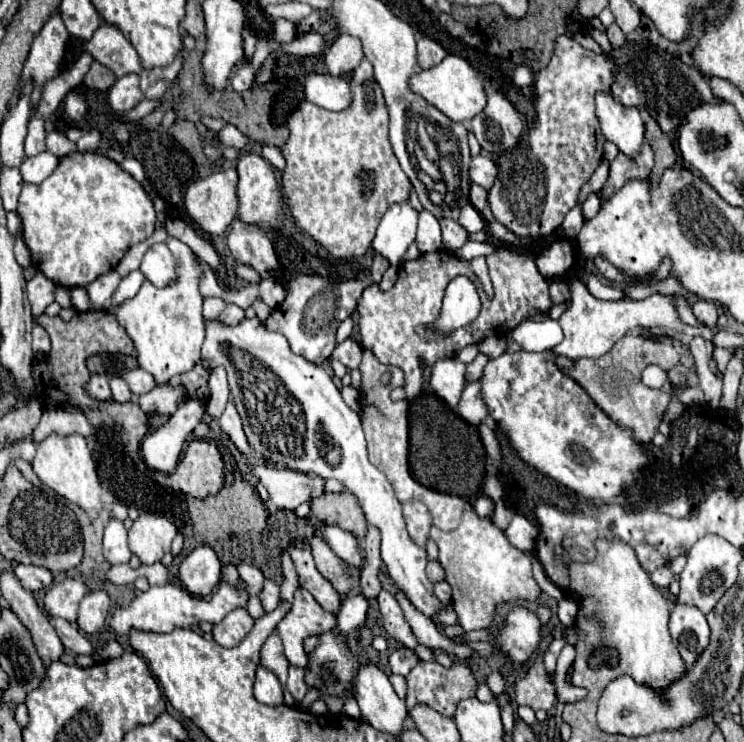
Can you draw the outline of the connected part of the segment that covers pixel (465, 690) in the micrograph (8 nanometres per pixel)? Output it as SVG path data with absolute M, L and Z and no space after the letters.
M418 662L406 676L406 682L408 682L408 694L406 694L408 708L412 708L416 702L424 702L448 718L454 716L456 704L462 698L474 696L474 690L476 690L476 680L474 680L470 668L460 662L454 662L452 668L444 668L438 662Z

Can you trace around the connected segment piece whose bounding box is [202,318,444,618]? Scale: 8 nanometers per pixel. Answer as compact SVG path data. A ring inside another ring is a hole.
M246 318L238 326L224 326L218 320L206 322L206 340L202 346L202 364L204 368L214 368L222 364L228 372L228 384L230 384L230 394L234 398L236 410L242 416L244 422L244 432L248 436L248 442L256 452L260 452L266 460L274 464L282 464L286 468L306 472L306 474L318 474L324 478L336 478L340 480L348 492L352 492L368 518L368 524L378 528L380 532L380 556L382 562L388 568L388 574L396 582L396 586L424 612L426 616L432 618L432 612L436 608L442 608L444 604L434 596L432 592L432 582L426 578L426 564L428 564L428 554L424 548L416 546L412 538L408 536L404 516L402 516L402 504L394 494L392 484L388 478L368 460L366 454L366 440L362 432L360 418L354 410L346 406L346 402L340 396L340 390L334 386L330 374L312 362L304 358L304 366L300 362L302 356L294 354L288 346L288 340L278 334L278 332L268 332L264 324L258 318Z

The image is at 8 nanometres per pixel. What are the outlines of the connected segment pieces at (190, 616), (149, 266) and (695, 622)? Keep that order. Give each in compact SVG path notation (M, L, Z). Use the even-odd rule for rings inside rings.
M220 582L214 592L206 598L196 598L192 594L188 594L186 590L182 590L180 586L174 584L166 584L166 586L152 586L150 590L142 592L140 596L136 596L130 604L120 606L114 610L114 614L110 616L110 630L116 636L128 636L130 630L140 630L140 632L158 632L158 634L166 634L172 632L174 628L188 628L194 626L198 622L210 622L216 624L220 622L228 612L232 612L238 606L246 606L248 594L242 588L240 592L234 590L232 586L228 586L226 582Z
M154 244L144 254L140 270L152 284L164 286L176 276L176 262L166 244Z
M674 604L670 612L670 634L688 668L694 666L698 656L710 644L710 626L706 616L692 606Z

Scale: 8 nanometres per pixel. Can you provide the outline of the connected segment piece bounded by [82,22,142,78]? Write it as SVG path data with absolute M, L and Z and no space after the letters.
M102 22L94 36L84 42L82 52L90 52L96 62L108 66L118 78L126 74L140 74L142 70L140 58L132 44L116 26L110 26L106 22Z

